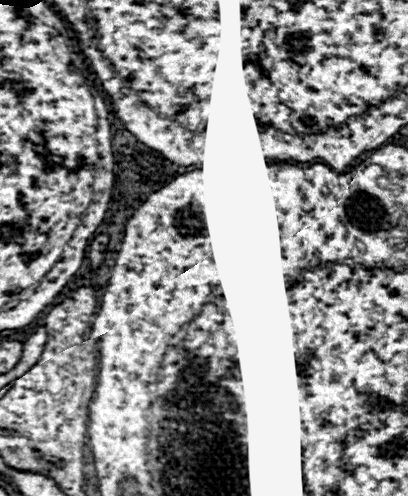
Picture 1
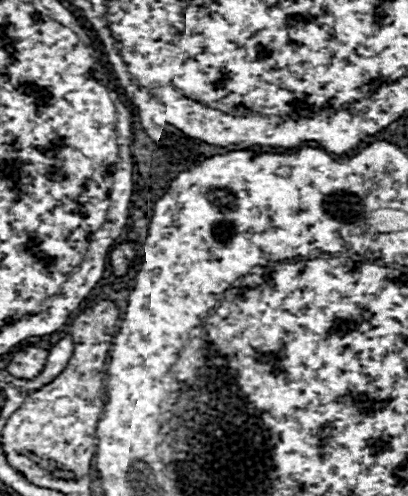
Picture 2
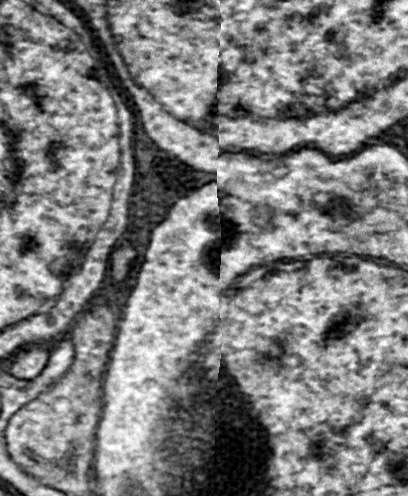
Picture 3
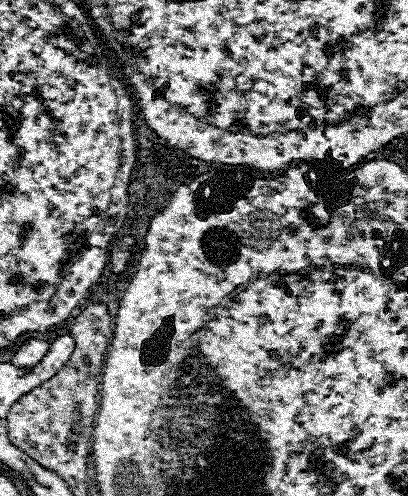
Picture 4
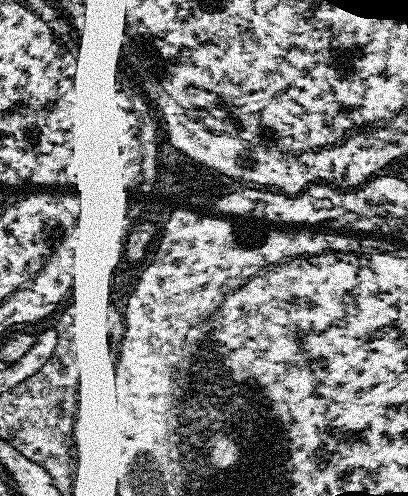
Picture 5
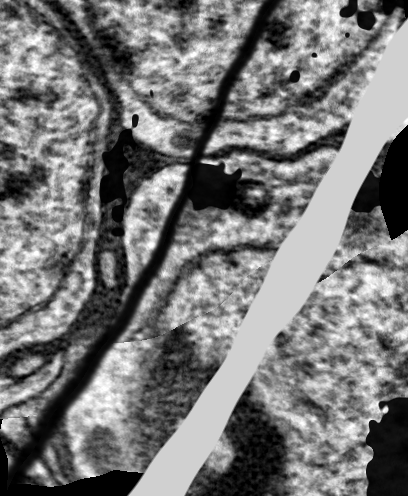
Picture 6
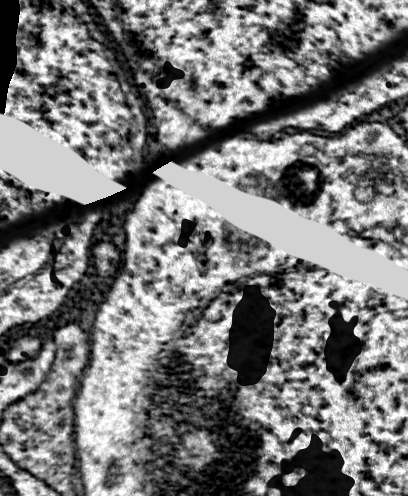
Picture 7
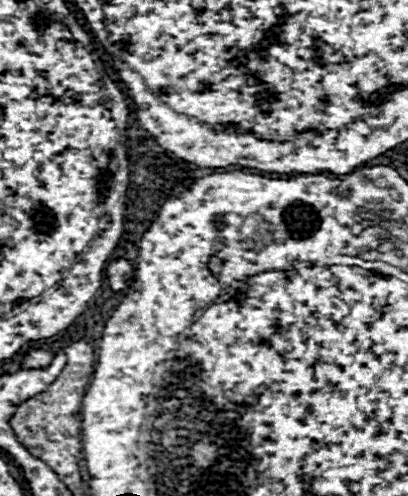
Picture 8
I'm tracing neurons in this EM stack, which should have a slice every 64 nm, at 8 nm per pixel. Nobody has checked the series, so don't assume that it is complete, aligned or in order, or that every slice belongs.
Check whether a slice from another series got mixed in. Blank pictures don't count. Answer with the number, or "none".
none

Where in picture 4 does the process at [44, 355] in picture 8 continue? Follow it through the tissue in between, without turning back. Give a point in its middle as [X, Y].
[30, 354]

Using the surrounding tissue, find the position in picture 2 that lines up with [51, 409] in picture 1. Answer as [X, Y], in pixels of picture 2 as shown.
[61, 426]

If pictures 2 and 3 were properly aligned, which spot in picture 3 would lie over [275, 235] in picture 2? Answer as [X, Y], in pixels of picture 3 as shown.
[273, 235]

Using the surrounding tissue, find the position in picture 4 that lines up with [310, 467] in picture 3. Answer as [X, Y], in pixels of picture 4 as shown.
[310, 480]

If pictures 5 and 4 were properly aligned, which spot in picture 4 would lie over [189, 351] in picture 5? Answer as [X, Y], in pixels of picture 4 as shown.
[175, 361]

